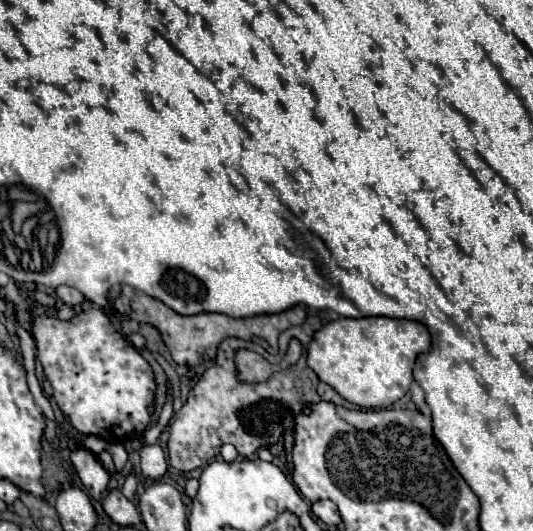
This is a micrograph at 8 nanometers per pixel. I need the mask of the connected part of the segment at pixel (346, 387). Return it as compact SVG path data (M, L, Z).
M338 318L328 322L322 330L318 330L308 344L308 366L316 372L320 382L332 386L344 400L372 410L384 410L396 400L400 400L410 384L412 384L412 368L418 354L428 352L430 334L424 324L412 320L394 320L394 318Z

